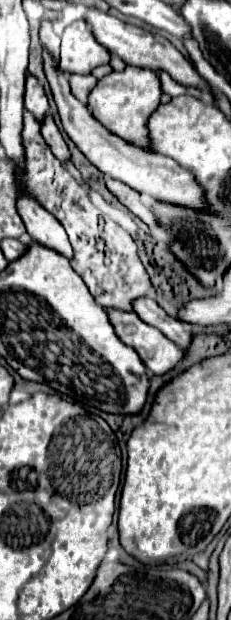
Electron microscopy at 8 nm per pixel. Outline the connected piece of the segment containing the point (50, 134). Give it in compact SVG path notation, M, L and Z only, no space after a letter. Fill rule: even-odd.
M46 112L40 124L42 124L42 136L44 136L46 144L50 146L52 154L54 154L56 158L60 158L62 162L64 162L64 160L68 160L68 158L70 158L68 146L66 146L64 138L62 138L62 134L60 134L58 126L54 124L54 120L52 120L52 114L50 114L50 112Z

